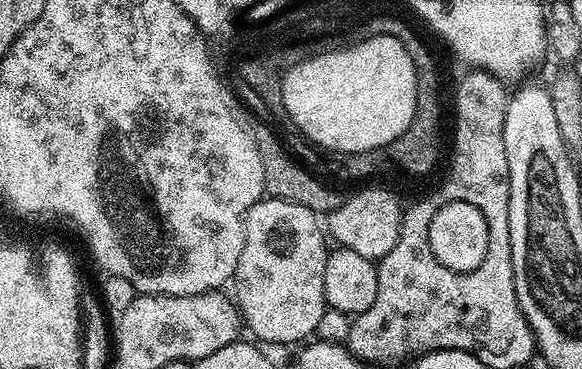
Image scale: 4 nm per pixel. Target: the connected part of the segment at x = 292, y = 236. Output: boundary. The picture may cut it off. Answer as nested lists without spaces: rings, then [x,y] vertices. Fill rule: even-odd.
[[[263,197],[245,214],[245,236],[243,253],[239,253],[239,265],[231,280],[231,287],[237,290],[235,302],[247,331],[258,335],[265,343],[297,343],[308,340],[316,332],[327,304],[323,293],[323,269],[329,256],[327,235],[317,224],[318,212],[291,201]]]

